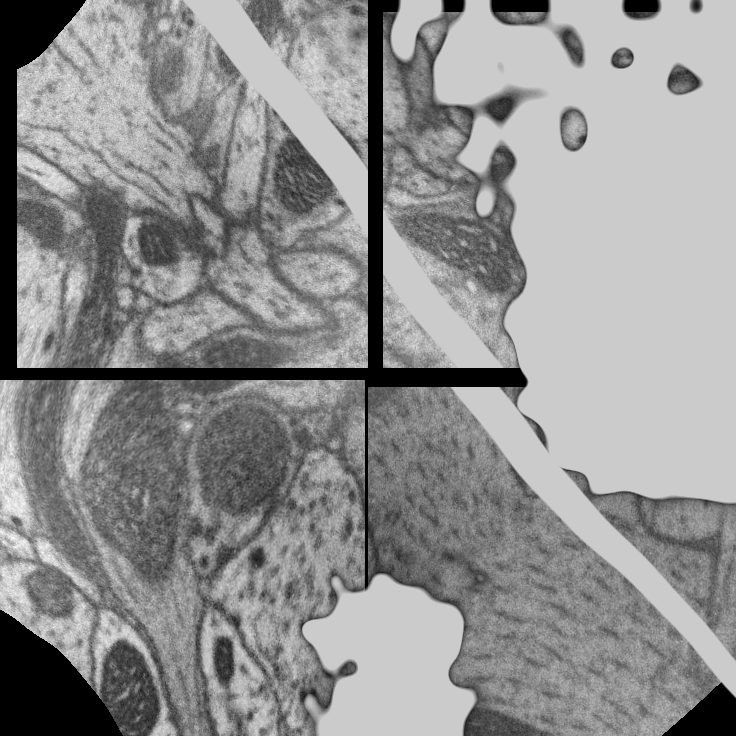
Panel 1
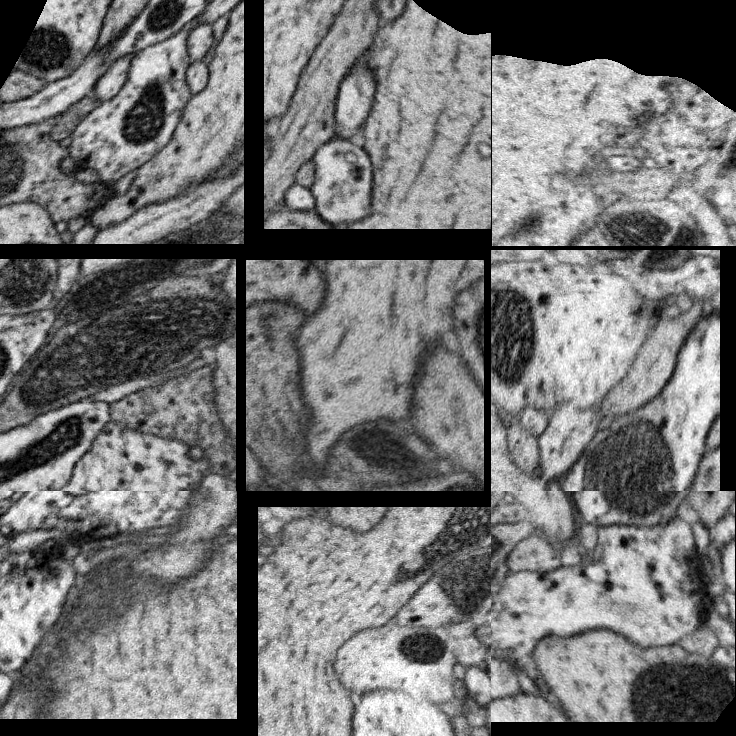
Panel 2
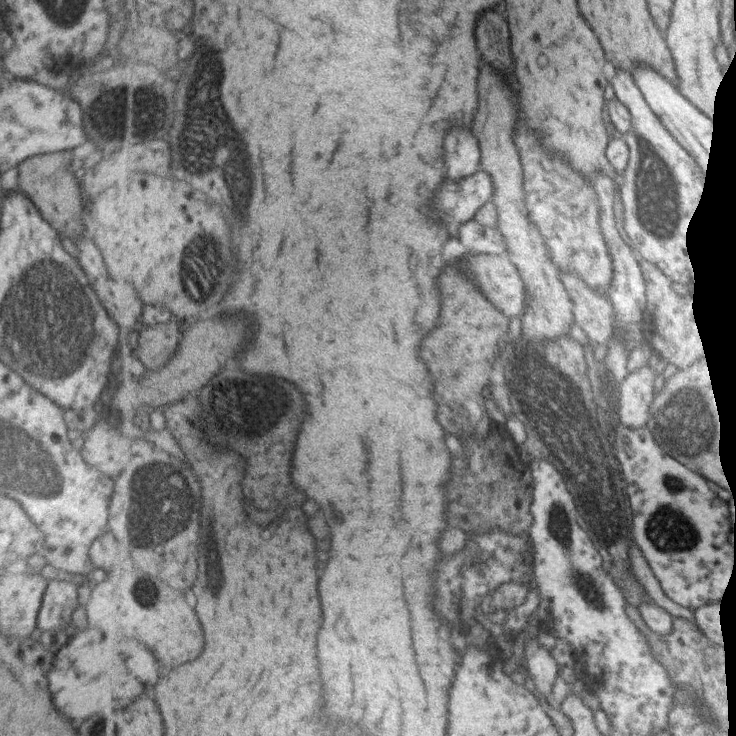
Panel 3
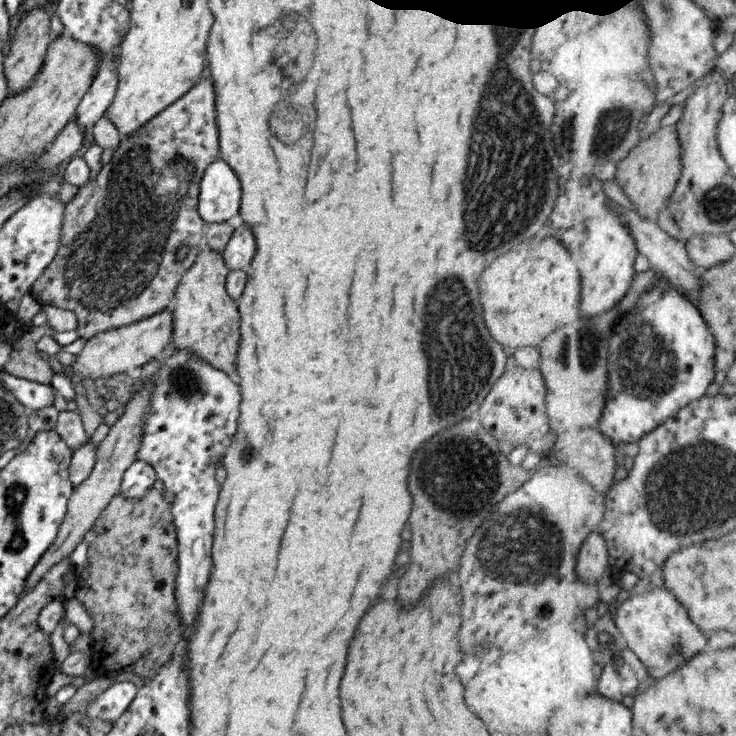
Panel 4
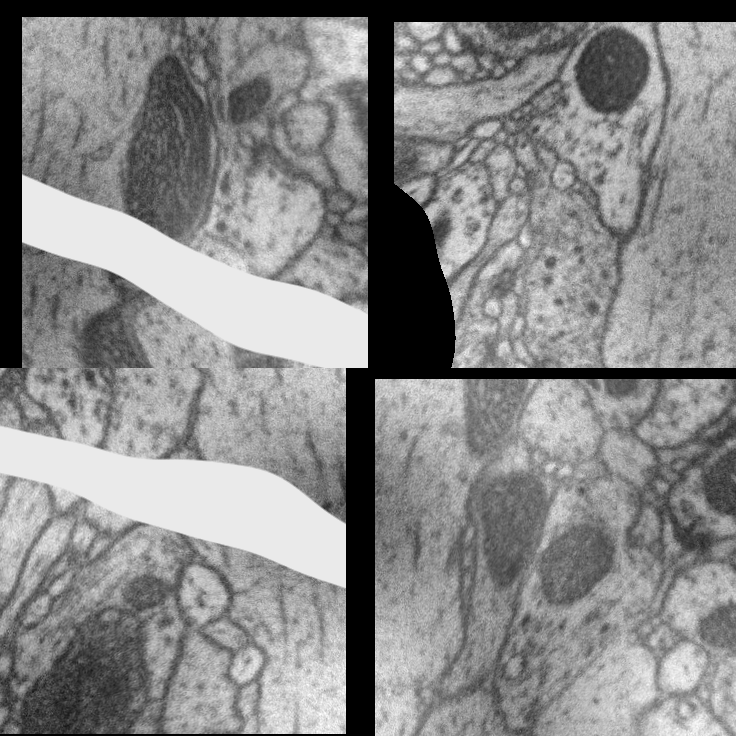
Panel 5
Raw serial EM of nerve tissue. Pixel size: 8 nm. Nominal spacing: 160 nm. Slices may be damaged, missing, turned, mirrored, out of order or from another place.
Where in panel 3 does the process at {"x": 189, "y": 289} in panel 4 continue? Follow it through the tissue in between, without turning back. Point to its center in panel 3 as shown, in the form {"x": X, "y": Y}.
{"x": 457, "y": 359}

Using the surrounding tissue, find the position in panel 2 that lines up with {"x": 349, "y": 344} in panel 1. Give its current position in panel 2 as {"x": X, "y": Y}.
{"x": 334, "y": 441}

